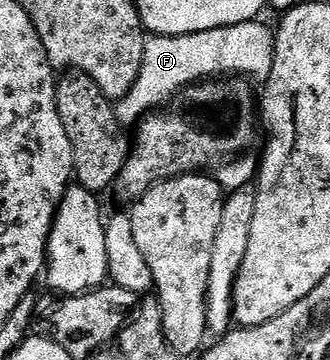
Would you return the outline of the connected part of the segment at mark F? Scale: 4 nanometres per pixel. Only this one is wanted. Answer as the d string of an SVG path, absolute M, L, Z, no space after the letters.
M258 20L183 36L147 35L140 74L132 90L117 101L118 121L124 126L137 125L147 114L169 105L187 86L211 78L238 77L265 82L273 61L274 32Z

